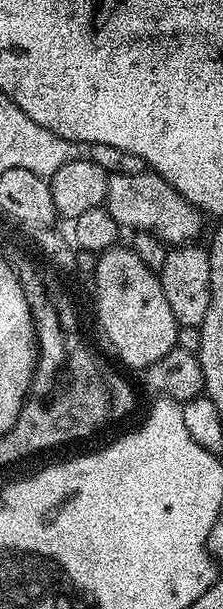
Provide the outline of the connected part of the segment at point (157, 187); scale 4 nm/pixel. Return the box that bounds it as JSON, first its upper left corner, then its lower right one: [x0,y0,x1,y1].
[104,172,204,247]

